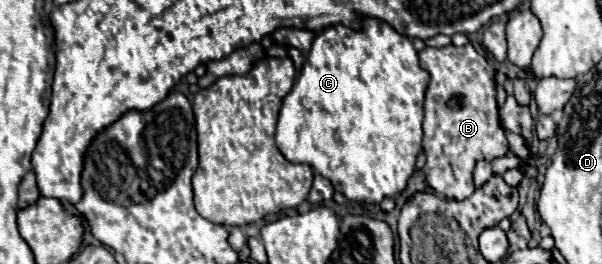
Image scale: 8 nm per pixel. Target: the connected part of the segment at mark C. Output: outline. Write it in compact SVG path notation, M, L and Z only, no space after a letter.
M363 18L359 30L347 28L347 26L329 26L329 28L321 30L315 36L311 52L307 54L307 58L303 62L303 68L297 74L297 80L295 80L291 92L283 98L283 104L281 104L281 110L279 110L277 132L275 132L277 146L289 162L309 164L323 178L331 180L335 190L343 192L349 200L379 204L385 196L395 196L399 192L403 192L405 186L407 186L407 180L411 178L411 174L415 170L415 160L417 160L417 154L421 152L421 138L423 138L423 130L421 130L421 124L423 124L423 96L425 96L427 84L429 84L429 72L425 72L419 66L419 58L417 58L417 50L413 48L413 42L407 36L395 32L387 22L381 22L381 20L375 20L375 18Z

